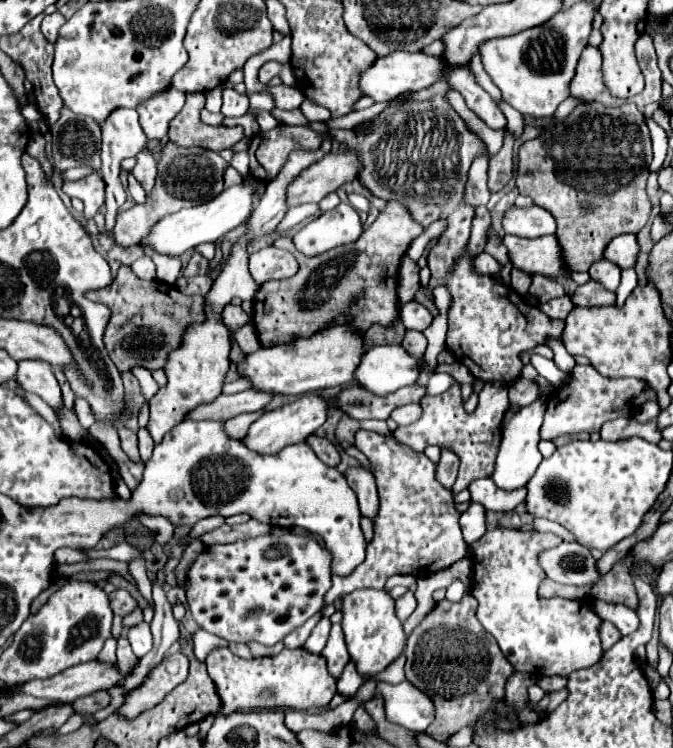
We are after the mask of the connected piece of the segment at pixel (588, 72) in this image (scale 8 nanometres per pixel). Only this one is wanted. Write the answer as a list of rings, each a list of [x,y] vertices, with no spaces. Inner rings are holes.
[[[587,46],[579,58],[577,74],[571,82],[571,96],[577,96],[585,102],[603,102],[605,106],[621,106],[625,100],[617,100],[605,88],[601,76],[601,52],[597,46]]]

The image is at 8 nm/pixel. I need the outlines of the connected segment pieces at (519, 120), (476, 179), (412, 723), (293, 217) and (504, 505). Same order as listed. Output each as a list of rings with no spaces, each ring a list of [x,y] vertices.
[[[497,102],[497,106],[501,108],[501,112],[507,118],[507,128],[513,132],[515,138],[519,138],[521,132],[523,132],[523,128],[521,128],[523,126],[523,116],[515,108],[511,108],[507,102]]]
[[[487,154],[473,160],[473,164],[469,168],[469,184],[465,184],[465,204],[473,206],[473,208],[489,202],[491,192],[487,186],[487,168],[489,168]]]
[[[407,680],[401,684],[377,684],[379,692],[385,698],[385,712],[387,720],[417,732],[425,732],[427,726],[435,718],[435,706],[417,686],[409,684]]]
[[[301,204],[301,206],[295,206],[295,208],[291,208],[291,212],[285,216],[285,220],[279,224],[277,232],[285,232],[287,228],[291,228],[291,226],[295,226],[295,224],[301,224],[303,220],[317,218],[319,214],[321,214],[319,204]]]
[[[491,478],[473,480],[473,484],[469,484],[469,490],[473,494],[471,500],[483,504],[487,510],[513,510],[515,506],[525,502],[525,496],[527,496],[525,488],[507,492],[497,488]]]

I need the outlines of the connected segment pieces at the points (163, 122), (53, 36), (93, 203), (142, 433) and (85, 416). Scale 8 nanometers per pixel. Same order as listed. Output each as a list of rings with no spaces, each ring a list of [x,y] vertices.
[[[175,88],[159,92],[151,100],[143,102],[137,108],[137,112],[147,140],[163,140],[167,136],[169,122],[177,116],[183,104],[185,104],[185,94],[177,92]]]
[[[55,12],[55,14],[51,14],[51,16],[45,16],[45,20],[43,20],[43,24],[41,24],[45,38],[47,38],[49,42],[55,42],[55,40],[57,40],[57,34],[59,34],[59,28],[61,28],[63,24],[65,24],[65,18],[63,18],[59,12]]]
[[[89,174],[75,182],[63,182],[63,192],[71,198],[83,200],[85,216],[93,218],[105,200],[105,182],[99,174]]]
[[[139,428],[139,452],[143,460],[149,460],[151,452],[153,452],[153,438],[149,436],[149,432],[145,428]]]
[[[77,398],[73,410],[77,412],[77,418],[79,418],[79,422],[81,422],[83,428],[91,428],[95,424],[95,418],[93,418],[93,412],[91,412],[91,406],[87,404],[87,400]]]

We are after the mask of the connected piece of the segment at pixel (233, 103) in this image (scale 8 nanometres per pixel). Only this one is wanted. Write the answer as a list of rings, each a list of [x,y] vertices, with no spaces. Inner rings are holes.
[[[227,88],[223,92],[223,116],[243,116],[249,108],[249,98],[247,94],[237,94],[235,90]]]

